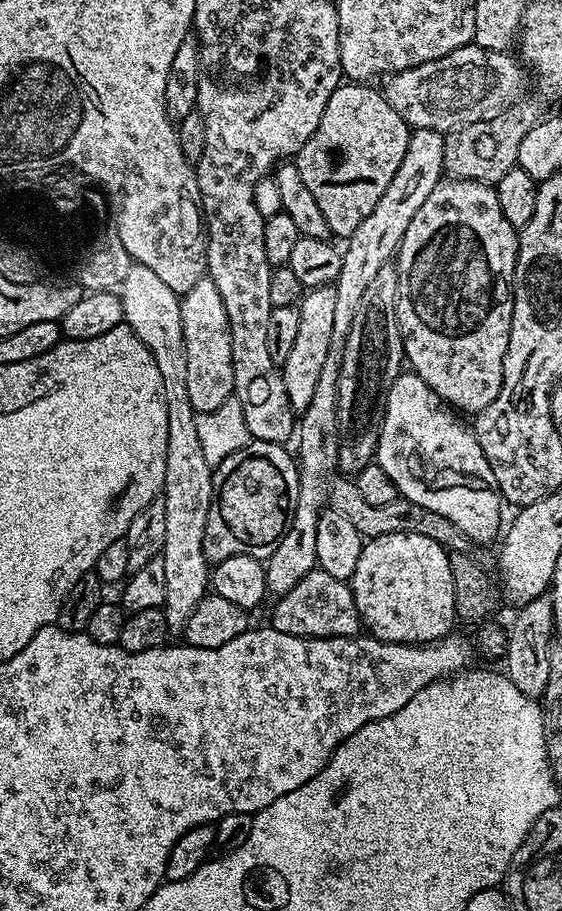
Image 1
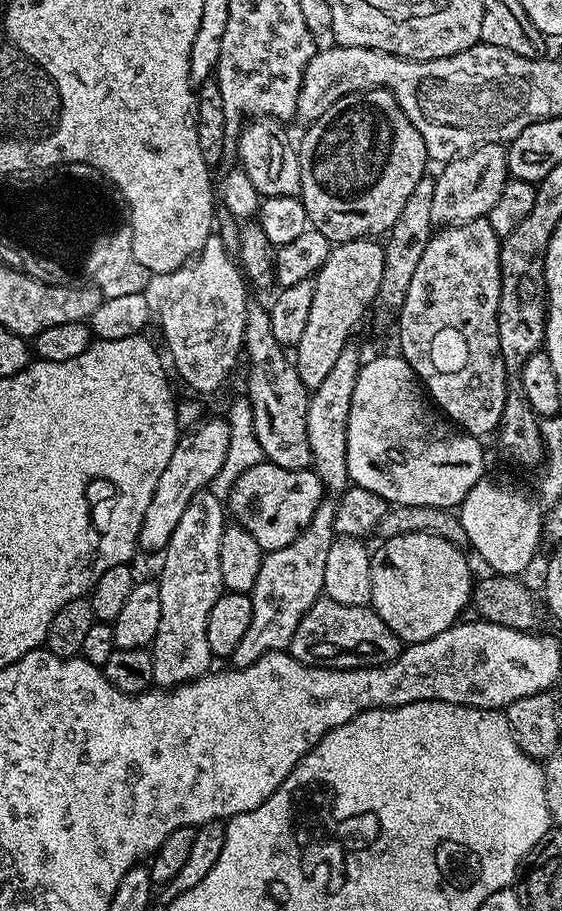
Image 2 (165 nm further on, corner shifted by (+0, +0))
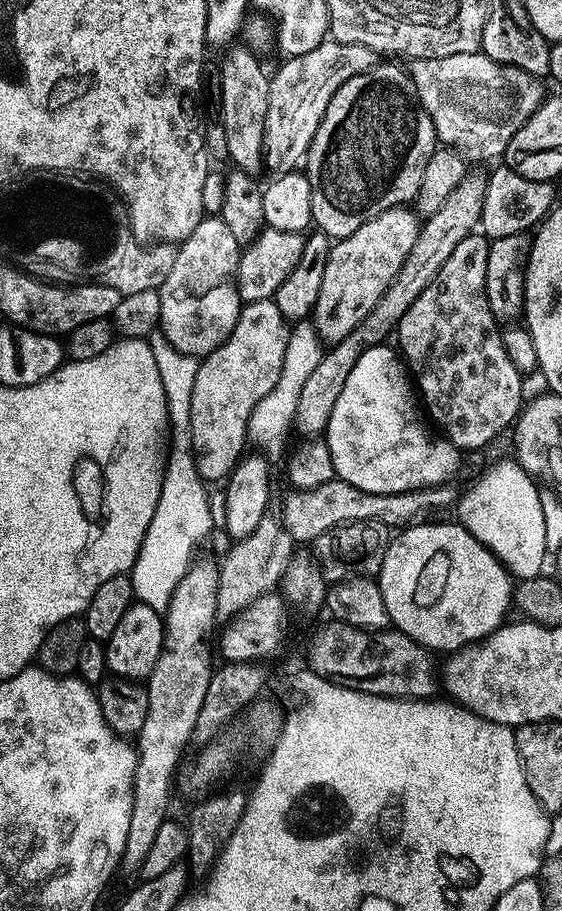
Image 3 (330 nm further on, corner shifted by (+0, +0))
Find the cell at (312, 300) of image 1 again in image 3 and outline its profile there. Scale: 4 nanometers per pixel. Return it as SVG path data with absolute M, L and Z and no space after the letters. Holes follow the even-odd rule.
M401 206L378 214L358 226L354 234L333 243L322 276L318 301L310 317L321 345L331 346L342 342L342 338L346 338L346 334L350 334L350 330L354 330L354 326L358 326L358 322L362 322L362 318L374 310L394 274L402 270L402 262L406 262L406 254L410 254L410 246L414 246L419 232L415 211Z

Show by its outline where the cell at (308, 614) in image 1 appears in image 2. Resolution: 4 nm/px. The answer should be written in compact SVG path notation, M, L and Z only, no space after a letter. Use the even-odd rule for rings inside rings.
M321 598L294 630L290 651L293 658L311 668L377 668L398 659L402 642L371 606L342 606L342 602Z

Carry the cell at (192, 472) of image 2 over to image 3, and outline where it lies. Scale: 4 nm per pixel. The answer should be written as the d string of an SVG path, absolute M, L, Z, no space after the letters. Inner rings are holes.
M275 299L253 300L241 307L240 317L232 333L207 358L199 361L190 403L190 438L193 442L192 453L196 459L197 474L202 481L223 481L245 455L250 414L258 401L266 398L270 390L274 390L282 374L289 331L289 325L278 310Z

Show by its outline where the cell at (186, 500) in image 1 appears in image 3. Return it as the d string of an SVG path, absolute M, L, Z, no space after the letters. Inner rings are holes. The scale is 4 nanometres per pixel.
M199 560L189 564L188 572L178 582L168 602L167 612L163 613L164 648L146 679L148 713L138 733L140 744L132 788L130 830L126 834L124 856L120 859L120 868L132 874L139 873L146 862L146 854L158 834L158 826L162 826L169 815L168 798L175 775L175 762L194 736L199 710L214 671L214 648L208 645L208 635L218 624L216 595L220 564L216 560Z

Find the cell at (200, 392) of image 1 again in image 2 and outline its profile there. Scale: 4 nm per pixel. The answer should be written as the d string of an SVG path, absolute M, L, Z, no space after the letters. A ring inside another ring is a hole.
M219 234L209 236L206 246L202 246L202 250L196 253L195 257L182 265L176 272L167 273L166 280L168 280L168 293L164 296L164 309L159 309L158 320L160 316L160 328L164 331L164 340L168 343L168 352L172 355L172 364L176 367L176 372L193 388L196 392L216 392L228 380L228 375L236 368L236 363L241 363L242 349L244 347L244 331L246 330L246 318L248 317L248 310L250 301L248 301L249 285L246 283L246 277L241 269L241 266L234 259L233 253L224 244L224 240Z

